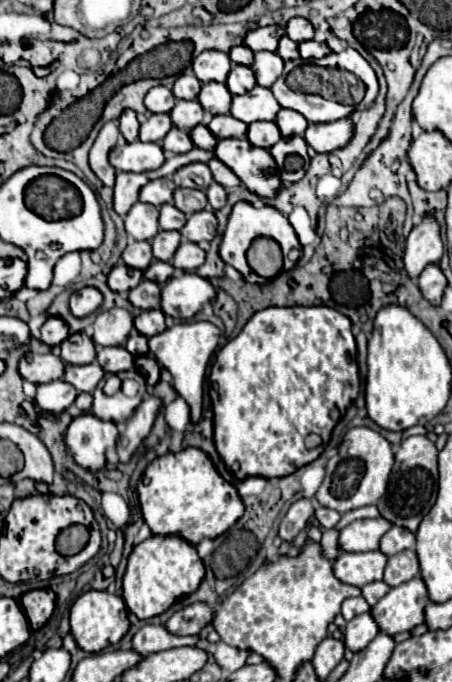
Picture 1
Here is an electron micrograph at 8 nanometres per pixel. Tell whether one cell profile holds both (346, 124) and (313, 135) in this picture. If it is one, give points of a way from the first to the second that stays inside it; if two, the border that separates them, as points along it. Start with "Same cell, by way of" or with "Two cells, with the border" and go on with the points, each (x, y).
Same cell, by way of (330, 139)

